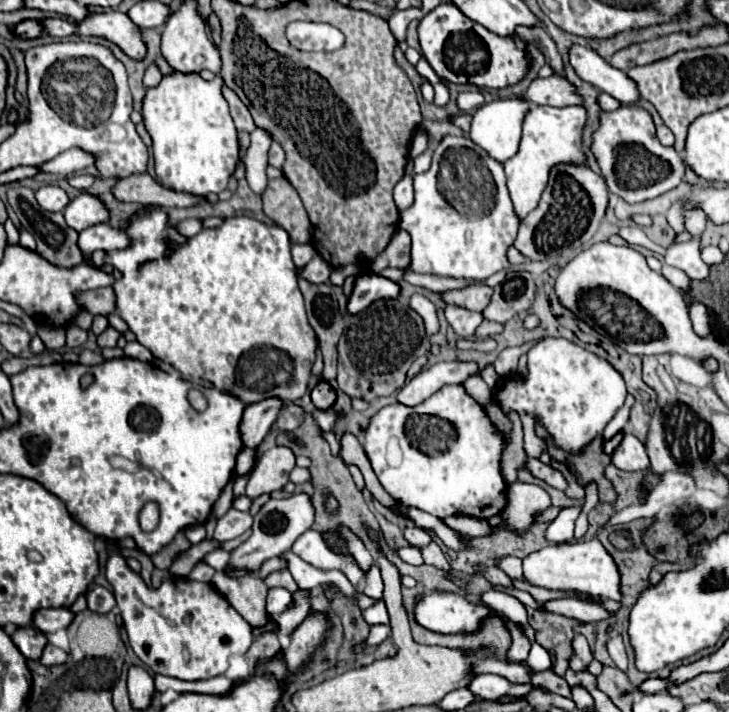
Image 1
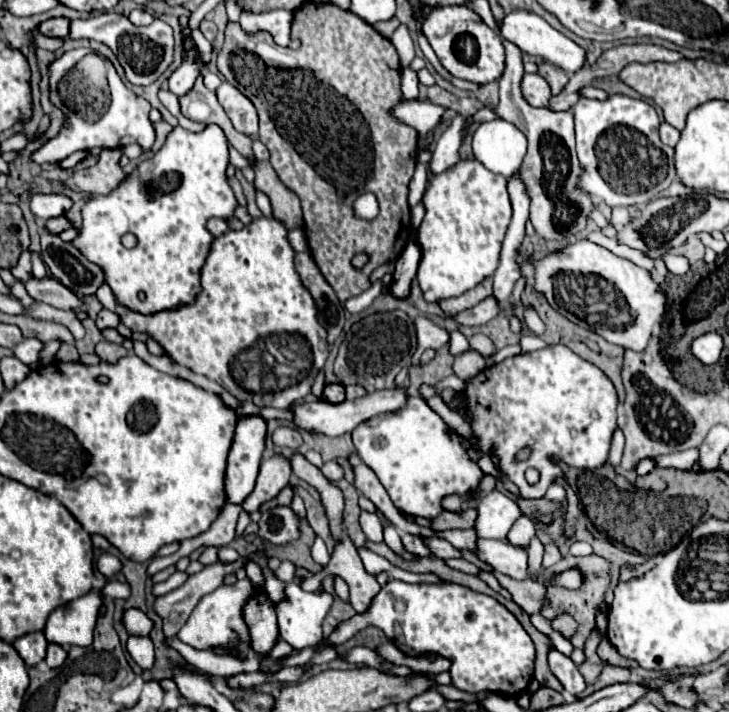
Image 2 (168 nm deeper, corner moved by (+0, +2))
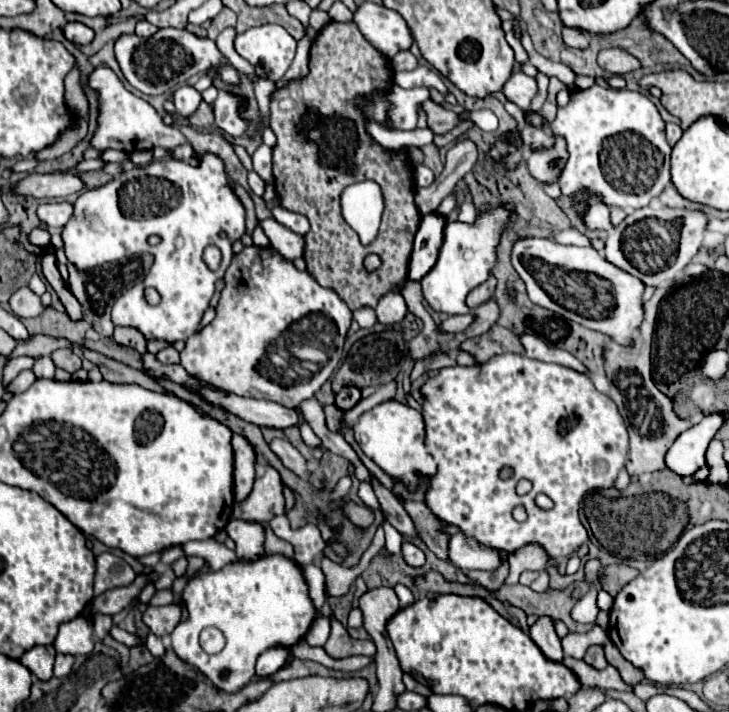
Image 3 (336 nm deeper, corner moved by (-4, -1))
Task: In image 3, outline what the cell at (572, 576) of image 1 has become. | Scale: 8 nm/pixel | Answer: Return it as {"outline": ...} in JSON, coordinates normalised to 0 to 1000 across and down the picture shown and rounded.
{"outline":[[[620,750],[615,756],[615,787],[620,795],[645,803],[645,801],[680,801],[686,795],[686,781],[680,772],[667,772],[656,767],[650,756],[634,756],[634,750]]]}

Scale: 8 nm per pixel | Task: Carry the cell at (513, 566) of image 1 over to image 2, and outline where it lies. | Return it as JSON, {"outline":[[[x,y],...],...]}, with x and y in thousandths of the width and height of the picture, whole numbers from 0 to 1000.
{"outline":[[[582,743],[579,746],[582,754],[604,754],[617,760],[623,768],[628,771],[639,771],[639,774],[656,774],[656,749],[650,743],[612,743],[612,746],[593,746],[593,743]]]}

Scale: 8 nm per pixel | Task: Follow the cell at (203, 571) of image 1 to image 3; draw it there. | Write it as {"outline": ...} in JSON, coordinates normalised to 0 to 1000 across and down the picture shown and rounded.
{"outline":[[[217,829],[217,831],[209,837],[209,843],[206,843],[203,851],[228,851],[228,848],[233,848],[236,843],[239,843],[239,837],[236,837],[233,829]]]}

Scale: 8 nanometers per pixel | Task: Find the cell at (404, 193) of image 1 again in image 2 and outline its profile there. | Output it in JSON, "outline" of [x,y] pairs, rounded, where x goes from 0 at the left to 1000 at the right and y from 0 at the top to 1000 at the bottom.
{"outline":[[[573,229],[571,240],[568,240],[568,249],[565,249],[562,260],[560,260],[560,288],[562,291],[568,291],[568,288],[576,285],[579,271],[584,265],[584,257],[587,257],[587,251],[584,251],[584,232]]]}

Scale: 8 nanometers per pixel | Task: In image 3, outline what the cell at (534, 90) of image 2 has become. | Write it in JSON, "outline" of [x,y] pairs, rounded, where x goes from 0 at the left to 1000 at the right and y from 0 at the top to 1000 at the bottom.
{"outline":[[[705,98],[702,107],[697,110],[697,115],[691,118],[689,129],[694,135],[694,140],[705,143],[711,152],[716,152],[719,157],[727,152],[727,143],[730,138],[735,135],[735,112],[722,107],[719,101],[713,98]]]}

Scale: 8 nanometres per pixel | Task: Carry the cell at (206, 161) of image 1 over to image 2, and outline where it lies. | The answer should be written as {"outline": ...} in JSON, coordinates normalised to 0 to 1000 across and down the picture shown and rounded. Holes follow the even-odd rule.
{"outline":[[[294,173],[283,176],[274,187],[239,178],[230,187],[222,209],[203,226],[195,226],[189,237],[184,237],[178,249],[162,260],[162,265],[156,265],[151,274],[129,274],[112,291],[115,316],[107,336],[99,341],[118,364],[140,375],[151,406],[167,428],[192,440],[211,440],[266,423],[266,414],[272,412],[272,381],[283,364],[283,353],[288,350],[288,336],[294,336],[280,316],[288,305],[316,308],[324,291],[324,279],[310,249],[313,204],[316,201],[305,178]],[[170,327],[187,330],[189,341],[184,350],[167,347],[165,333]],[[189,412],[200,412],[200,420],[192,423]]]}

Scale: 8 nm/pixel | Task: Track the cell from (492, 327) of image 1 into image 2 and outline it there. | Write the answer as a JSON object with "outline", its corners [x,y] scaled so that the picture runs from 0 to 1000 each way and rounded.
{"outline":[[[664,468],[647,471],[645,473],[645,487],[653,490],[656,496],[661,496],[661,499],[675,499],[678,496],[678,485],[675,485],[675,479]]]}

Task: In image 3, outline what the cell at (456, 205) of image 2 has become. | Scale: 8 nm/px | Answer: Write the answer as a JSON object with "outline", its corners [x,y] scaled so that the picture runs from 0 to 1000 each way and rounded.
{"outline":[[[702,287],[686,289],[675,298],[667,298],[653,306],[653,315],[634,315],[634,312],[615,312],[609,320],[609,343],[601,360],[598,374],[576,393],[579,410],[584,424],[598,438],[612,441],[642,441],[645,433],[639,430],[639,413],[661,399],[680,371],[680,346],[686,334],[686,323],[697,315]]]}

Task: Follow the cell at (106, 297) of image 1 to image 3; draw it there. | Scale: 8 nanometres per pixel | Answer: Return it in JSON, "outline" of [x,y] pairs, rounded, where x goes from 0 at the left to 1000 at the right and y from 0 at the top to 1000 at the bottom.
{"outline":[[[30,404],[14,416],[14,435],[25,447],[49,447],[58,441],[58,424],[41,404]]]}

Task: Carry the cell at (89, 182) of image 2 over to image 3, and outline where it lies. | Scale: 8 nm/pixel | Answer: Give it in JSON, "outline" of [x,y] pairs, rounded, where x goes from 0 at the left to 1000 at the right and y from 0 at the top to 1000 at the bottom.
{"outline":[[[36,244],[30,253],[25,253],[16,261],[16,270],[25,275],[44,275],[55,281],[71,281],[71,278],[91,278],[102,270],[110,270],[112,256],[102,244]]]}

